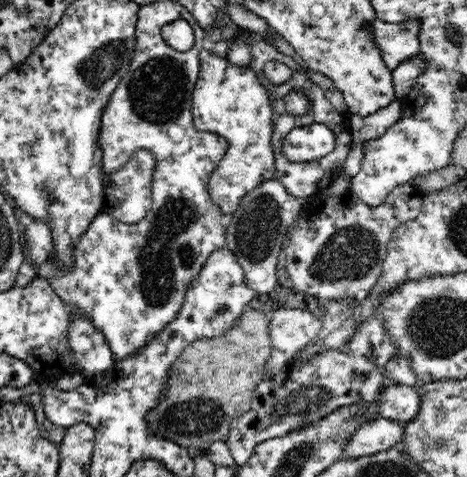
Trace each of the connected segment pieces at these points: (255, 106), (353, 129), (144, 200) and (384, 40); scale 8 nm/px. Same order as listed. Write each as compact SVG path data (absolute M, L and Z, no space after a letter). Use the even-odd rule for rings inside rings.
M208 45L200 51L199 57L198 80L191 102L193 123L199 131L216 133L228 142L228 151L218 163L212 178L209 180L209 193L213 203L217 204L224 214L234 213L241 200L253 188L265 180L277 178L274 146L272 145L273 105L267 95L267 90L262 86L261 80L258 80L256 73L252 72L249 66L240 66L230 62L228 58L212 52Z
M394 100L386 108L378 110L376 114L370 116L358 116L350 114L346 121L346 128L349 130L354 143L362 143L369 140L377 139L382 136L388 129L400 120L403 115L400 100Z
M138 149L125 165L107 175L101 212L130 225L142 220L151 207L151 180L154 165L155 158L152 157L152 153L145 149Z
M408 19L397 23L385 23L381 20L370 22L370 31L376 45L382 51L382 59L391 71L410 56L421 52L418 32L420 19Z

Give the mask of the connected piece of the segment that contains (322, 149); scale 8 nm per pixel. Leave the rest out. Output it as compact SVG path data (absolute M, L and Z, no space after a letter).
M316 122L292 129L282 139L282 153L290 162L320 160L334 152L336 136L334 130Z

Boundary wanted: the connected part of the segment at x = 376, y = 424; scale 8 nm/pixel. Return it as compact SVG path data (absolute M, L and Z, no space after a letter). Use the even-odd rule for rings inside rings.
M379 416L353 432L343 448L343 458L360 458L399 447L403 437L401 423Z

